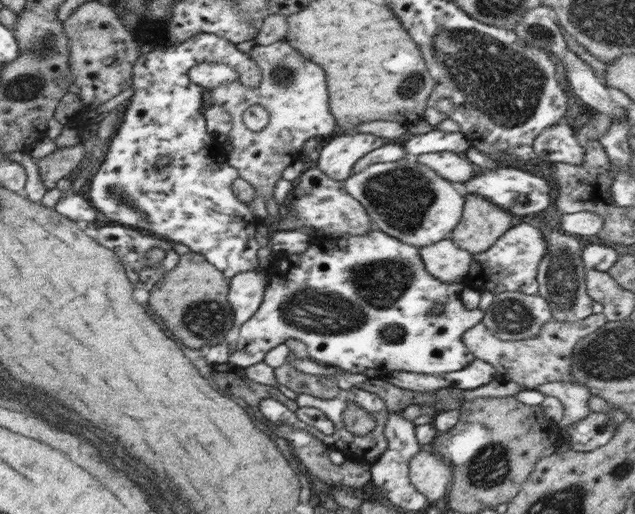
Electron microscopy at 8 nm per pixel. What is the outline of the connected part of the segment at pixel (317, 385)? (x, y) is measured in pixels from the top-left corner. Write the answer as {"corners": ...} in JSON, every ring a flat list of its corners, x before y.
{"corners":[[291,363,274,368,274,372,279,384,289,387,297,394,333,399,342,391,336,377,305,374]]}

